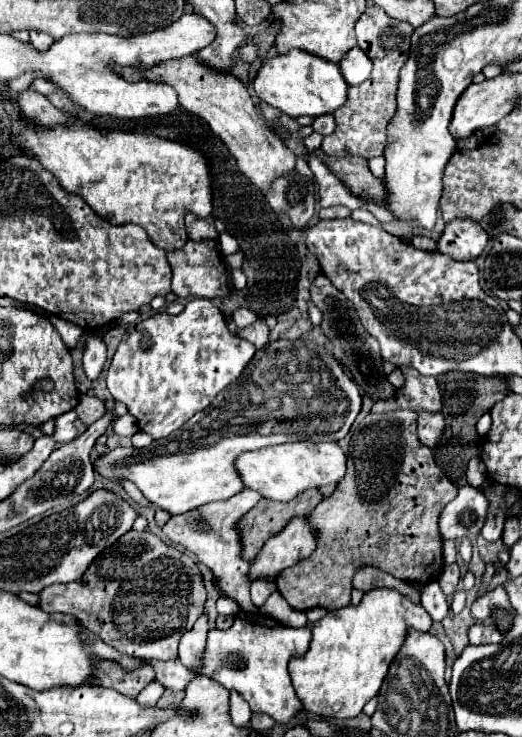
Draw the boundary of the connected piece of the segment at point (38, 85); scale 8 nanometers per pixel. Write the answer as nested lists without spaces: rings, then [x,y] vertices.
[[[35,79],[33,85],[31,85],[31,89],[39,91],[39,93],[45,93],[45,95],[53,95],[53,93],[61,91],[57,85],[53,85],[51,81],[45,81],[45,79]]]

